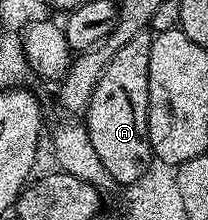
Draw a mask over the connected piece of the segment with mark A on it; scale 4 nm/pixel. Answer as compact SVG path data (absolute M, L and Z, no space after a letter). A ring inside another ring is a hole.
M146 32L139 36L131 36L119 52L115 52L115 60L107 64L103 76L99 76L99 84L95 84L95 92L91 92L91 100L83 115L83 123L87 135L91 138L91 145L114 180L122 187L128 188L139 180L149 165L154 162L153 149L149 143L149 57L154 35Z

